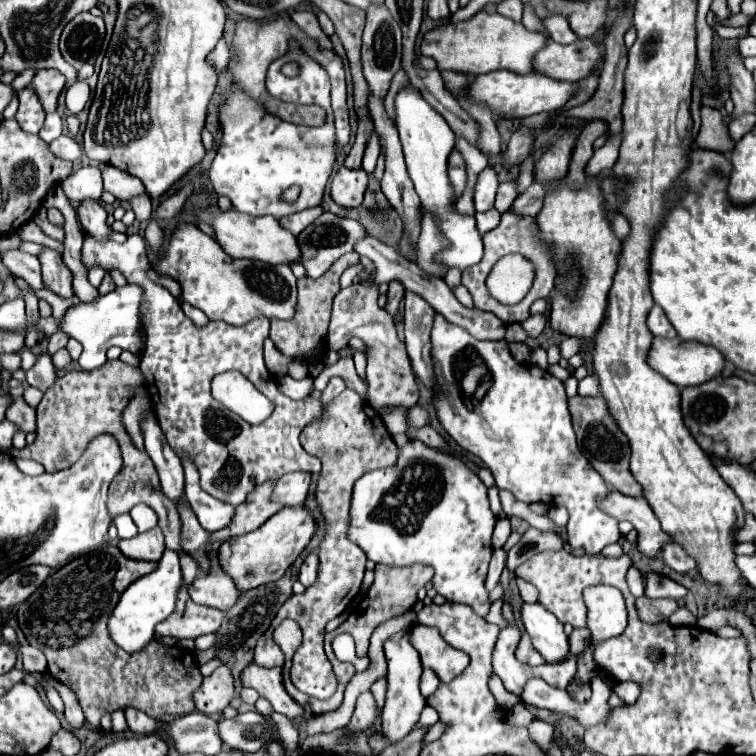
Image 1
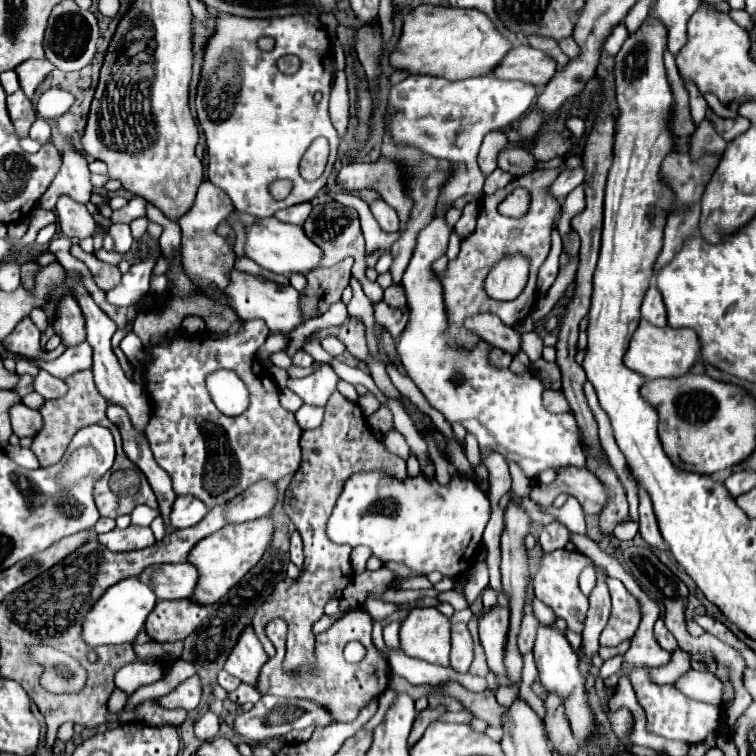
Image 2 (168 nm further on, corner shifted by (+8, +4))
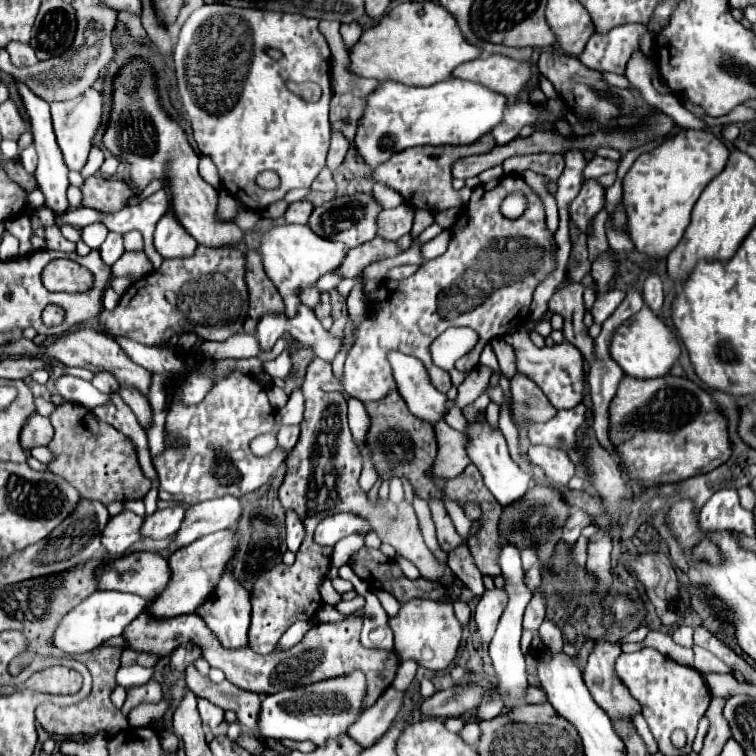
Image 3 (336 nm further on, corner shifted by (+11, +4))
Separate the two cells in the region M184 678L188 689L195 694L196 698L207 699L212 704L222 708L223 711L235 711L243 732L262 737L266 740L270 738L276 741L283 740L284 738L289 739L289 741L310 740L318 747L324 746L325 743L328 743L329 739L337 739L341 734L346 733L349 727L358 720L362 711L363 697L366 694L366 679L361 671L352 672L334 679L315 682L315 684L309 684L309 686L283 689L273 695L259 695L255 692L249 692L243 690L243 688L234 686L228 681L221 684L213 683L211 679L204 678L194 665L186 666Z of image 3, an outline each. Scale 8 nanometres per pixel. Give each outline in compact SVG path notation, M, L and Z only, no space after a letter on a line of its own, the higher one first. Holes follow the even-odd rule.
M194 665L186 666L184 678L188 689L196 698L207 699L223 711L235 711L243 732L259 736L257 718L262 695L243 690L228 681L221 684L213 683L211 679L204 678Z
M361 671L329 680L322 680L302 686L300 688L283 689L273 695L262 695L260 709L257 718L259 737L266 740L280 741L284 738L289 741L310 740L318 747L324 746L329 739L337 739L348 731L349 727L358 720L362 711L362 701L366 694L366 679Z

